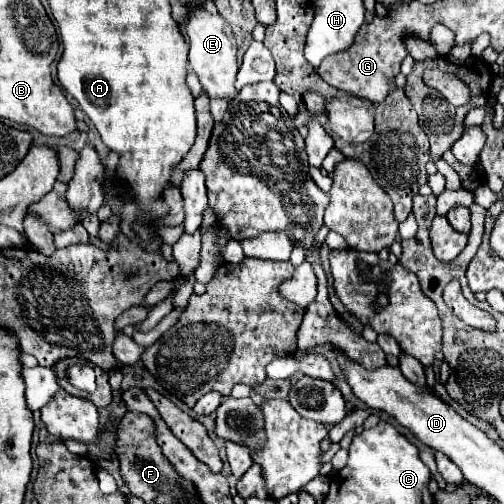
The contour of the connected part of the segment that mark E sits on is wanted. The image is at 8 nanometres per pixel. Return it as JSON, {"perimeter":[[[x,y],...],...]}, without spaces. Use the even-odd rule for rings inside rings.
{"perimeter":[[[189,2],[187,4],[187,22],[185,22],[185,34],[189,38],[191,50],[189,50],[189,62],[191,62],[191,70],[199,76],[203,90],[211,96],[223,96],[223,98],[233,98],[235,92],[235,76],[239,70],[237,64],[237,46],[235,46],[235,38],[231,32],[231,26],[227,24],[227,20],[217,12],[217,8],[209,2],[205,4],[195,4]]]}

